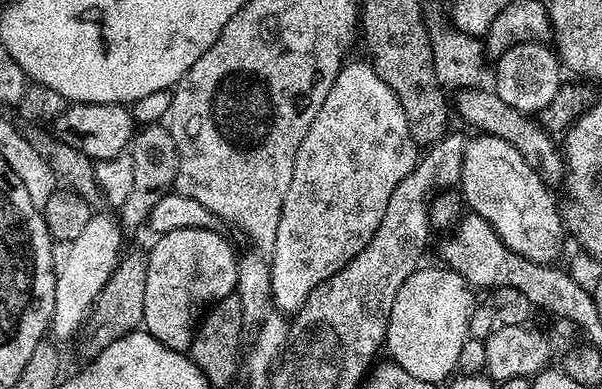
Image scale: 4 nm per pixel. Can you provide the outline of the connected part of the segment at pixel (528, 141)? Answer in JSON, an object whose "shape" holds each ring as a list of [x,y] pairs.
{"shape":[[[483,86],[464,88],[456,96],[459,97],[456,100],[454,97],[454,111],[456,108],[460,118],[465,123],[472,124],[476,133],[496,136],[509,142],[509,146],[513,146],[513,150],[517,150],[517,154],[521,154],[521,158],[525,158],[525,162],[529,162],[529,166],[533,166],[533,170],[548,185],[555,186],[562,181],[565,165],[560,145],[556,137],[539,124],[538,119],[532,118],[528,113],[513,110],[513,106],[505,106],[505,102],[501,102],[494,90],[487,89],[486,92]]]}

